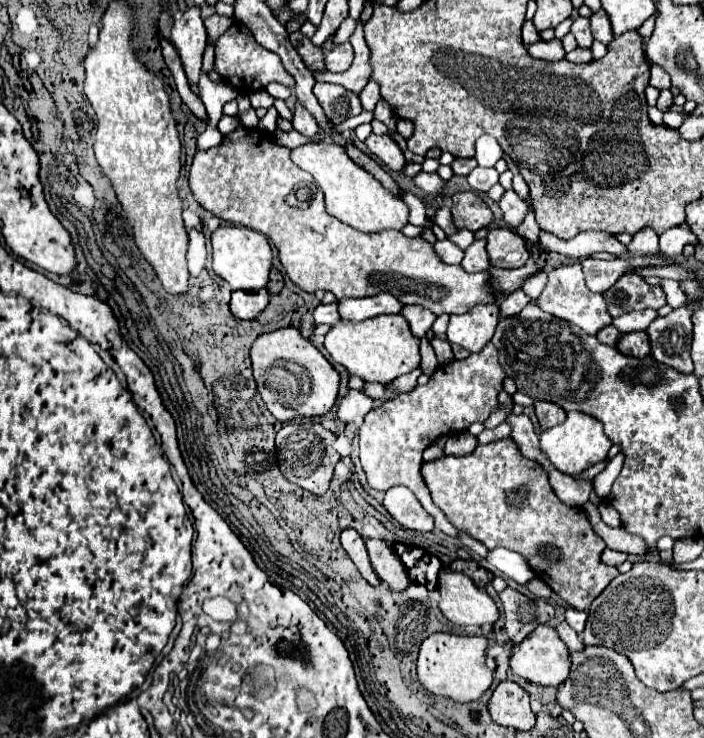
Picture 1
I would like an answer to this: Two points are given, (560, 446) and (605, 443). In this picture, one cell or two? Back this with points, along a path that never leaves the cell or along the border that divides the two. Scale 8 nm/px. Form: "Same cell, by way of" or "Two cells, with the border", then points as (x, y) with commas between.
Same cell, by way of (584, 443)

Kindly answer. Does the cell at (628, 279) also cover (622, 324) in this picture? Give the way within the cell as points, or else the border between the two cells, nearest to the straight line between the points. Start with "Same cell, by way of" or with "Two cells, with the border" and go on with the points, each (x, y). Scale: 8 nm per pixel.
Two cells, with the border (614, 319), (618, 318), (619, 316), (627, 315), (629, 312), (639, 310), (653, 309), (657, 311)

